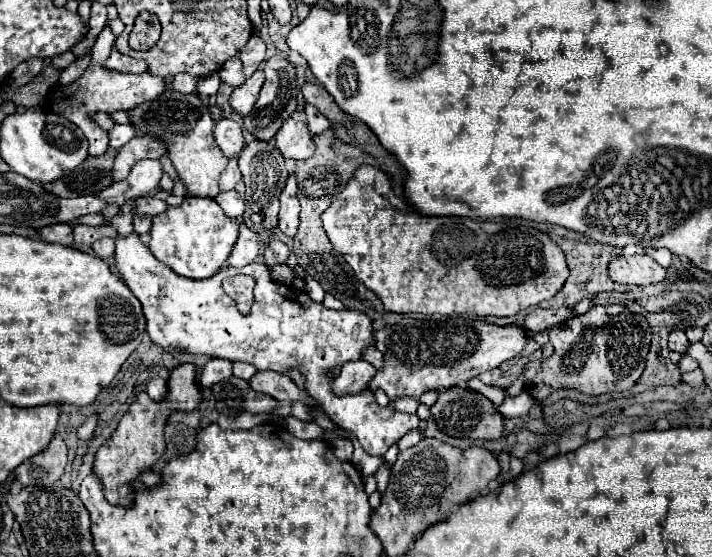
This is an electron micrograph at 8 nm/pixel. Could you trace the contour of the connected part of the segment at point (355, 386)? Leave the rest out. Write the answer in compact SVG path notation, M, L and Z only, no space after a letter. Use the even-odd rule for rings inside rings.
M351 361L341 367L341 375L333 379L333 391L337 395L349 395L349 393L359 393L367 389L367 383L375 375L375 367L369 365L367 361Z

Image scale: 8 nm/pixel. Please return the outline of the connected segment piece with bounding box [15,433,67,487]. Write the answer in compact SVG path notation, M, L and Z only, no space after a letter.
M55 433L49 447L31 459L27 459L23 465L15 469L15 475L23 487L27 485L51 485L55 483L67 465L67 447L59 433Z

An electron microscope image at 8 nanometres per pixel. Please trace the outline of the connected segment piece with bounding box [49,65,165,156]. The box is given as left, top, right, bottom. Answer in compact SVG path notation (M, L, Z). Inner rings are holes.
M91 65L81 79L77 79L75 83L61 87L55 85L49 93L51 97L51 111L67 117L69 121L73 121L77 127L81 127L81 131L87 137L89 147L88 153L91 156L103 155L109 146L109 137L107 131L103 131L101 127L97 127L91 121L91 113L101 111L101 113L115 113L115 111L127 111L133 109L145 101L155 99L157 95L161 95L165 91L165 83L161 77L155 77L151 73L139 73L139 75L127 75L127 73L117 73L117 71L107 71L103 67L95 67Z

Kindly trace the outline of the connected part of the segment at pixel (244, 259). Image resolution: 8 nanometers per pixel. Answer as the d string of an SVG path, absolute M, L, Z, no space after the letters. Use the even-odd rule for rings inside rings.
M247 225L239 227L239 239L235 241L235 247L227 259L227 265L231 267L245 267L251 263L259 253L259 243L257 243L257 233L251 231Z

